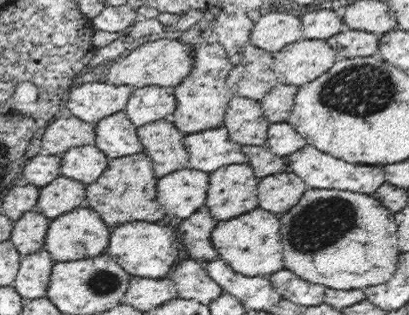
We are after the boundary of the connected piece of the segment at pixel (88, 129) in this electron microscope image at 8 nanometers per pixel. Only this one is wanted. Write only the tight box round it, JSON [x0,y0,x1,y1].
[42,116,96,156]

